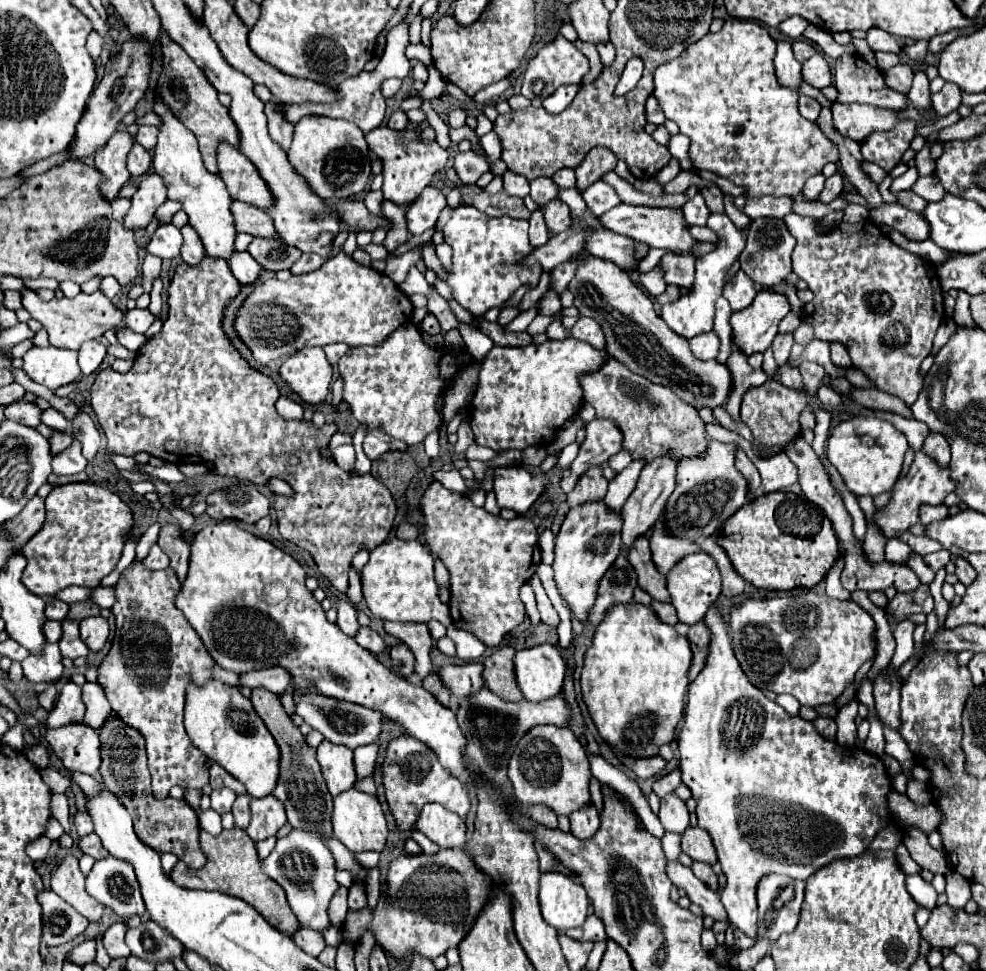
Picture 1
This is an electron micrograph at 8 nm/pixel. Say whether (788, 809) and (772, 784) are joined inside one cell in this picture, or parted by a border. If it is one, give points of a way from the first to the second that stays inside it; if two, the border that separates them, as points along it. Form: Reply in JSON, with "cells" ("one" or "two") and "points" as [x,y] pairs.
{"cells":"one","points":[[771,801]]}

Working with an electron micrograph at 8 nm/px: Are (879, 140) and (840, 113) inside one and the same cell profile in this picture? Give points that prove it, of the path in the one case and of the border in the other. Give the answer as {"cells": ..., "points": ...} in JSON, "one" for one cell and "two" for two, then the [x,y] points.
{"cells":"two","points":[[860,143],[875,130],[890,130],[893,126],[897,125],[901,118]]}

